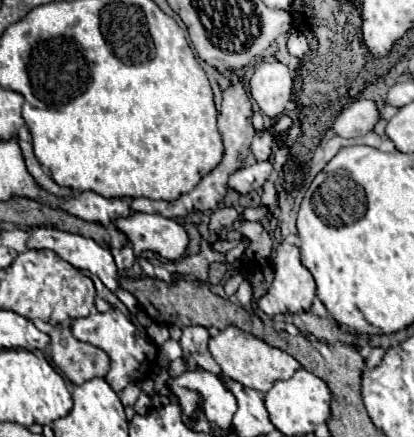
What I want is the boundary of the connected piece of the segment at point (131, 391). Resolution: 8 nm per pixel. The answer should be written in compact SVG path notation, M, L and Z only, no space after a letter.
M128 384L126 388L124 388L124 392L120 394L120 400L122 400L122 404L124 406L134 406L136 404L136 400L138 400L138 396L140 396L140 386L138 384Z

